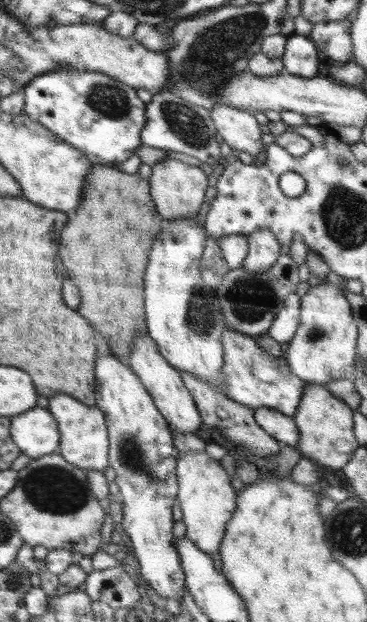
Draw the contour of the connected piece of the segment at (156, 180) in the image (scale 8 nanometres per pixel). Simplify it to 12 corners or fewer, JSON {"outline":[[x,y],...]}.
{"outline":[[176,159],[157,162],[151,199],[166,222],[197,215],[206,173]]}

